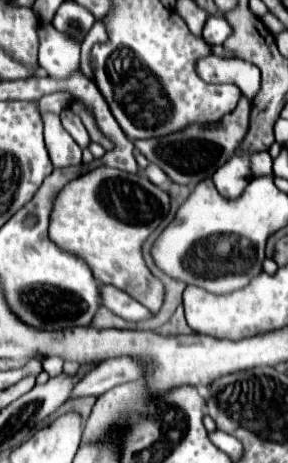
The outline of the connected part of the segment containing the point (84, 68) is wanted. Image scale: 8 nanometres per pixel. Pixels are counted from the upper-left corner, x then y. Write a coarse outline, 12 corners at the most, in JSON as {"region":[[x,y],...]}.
{"region":[[96,20],[81,44],[81,71],[95,83],[90,66],[94,44],[108,39],[102,20]]}

